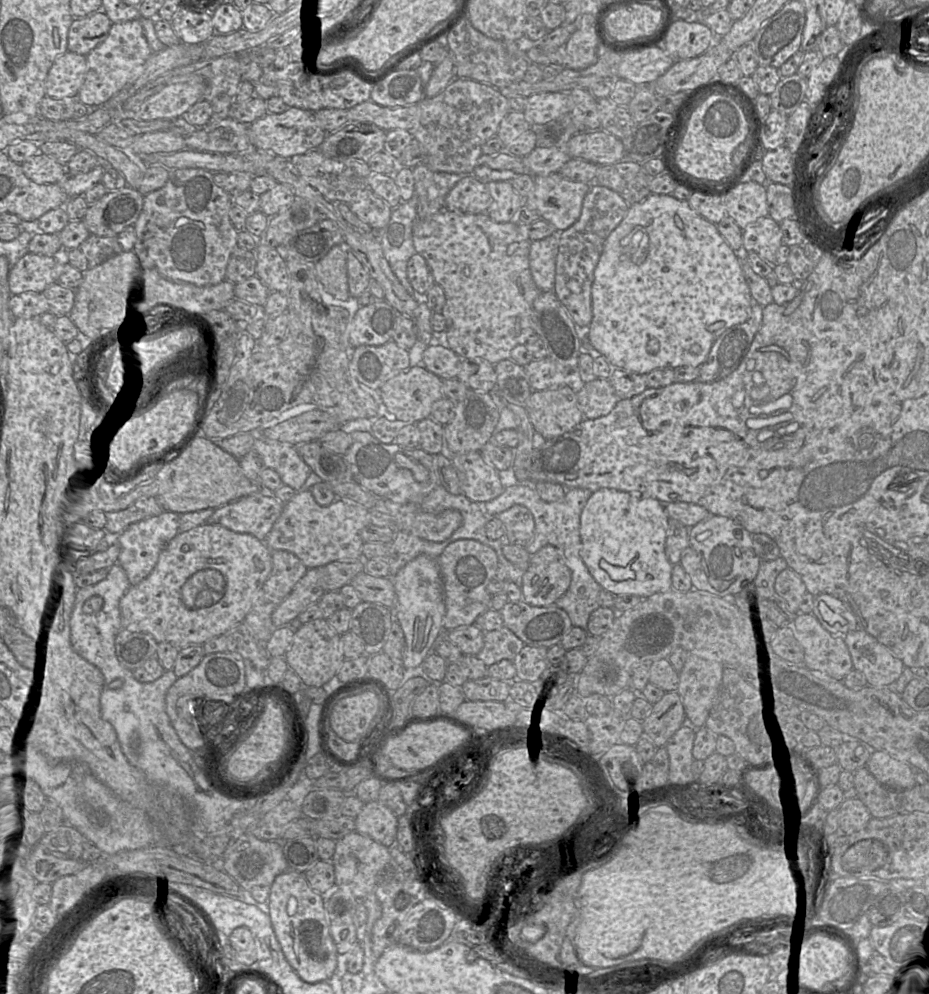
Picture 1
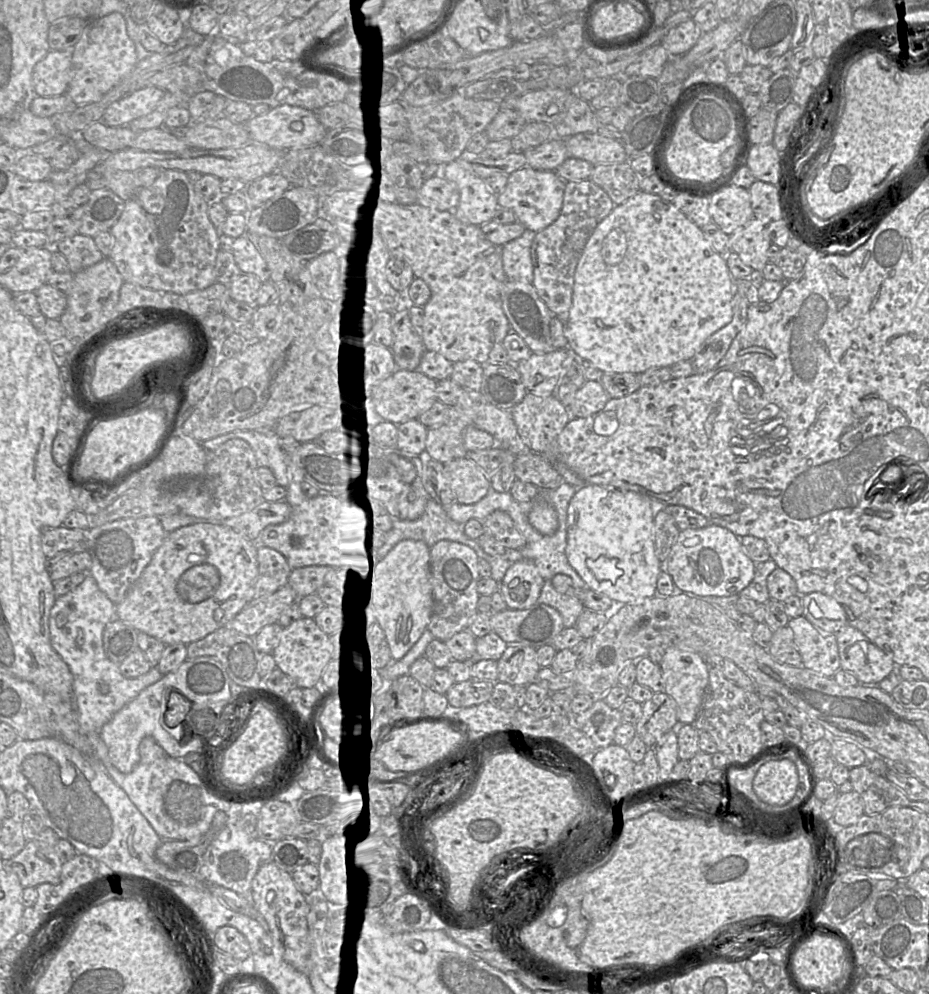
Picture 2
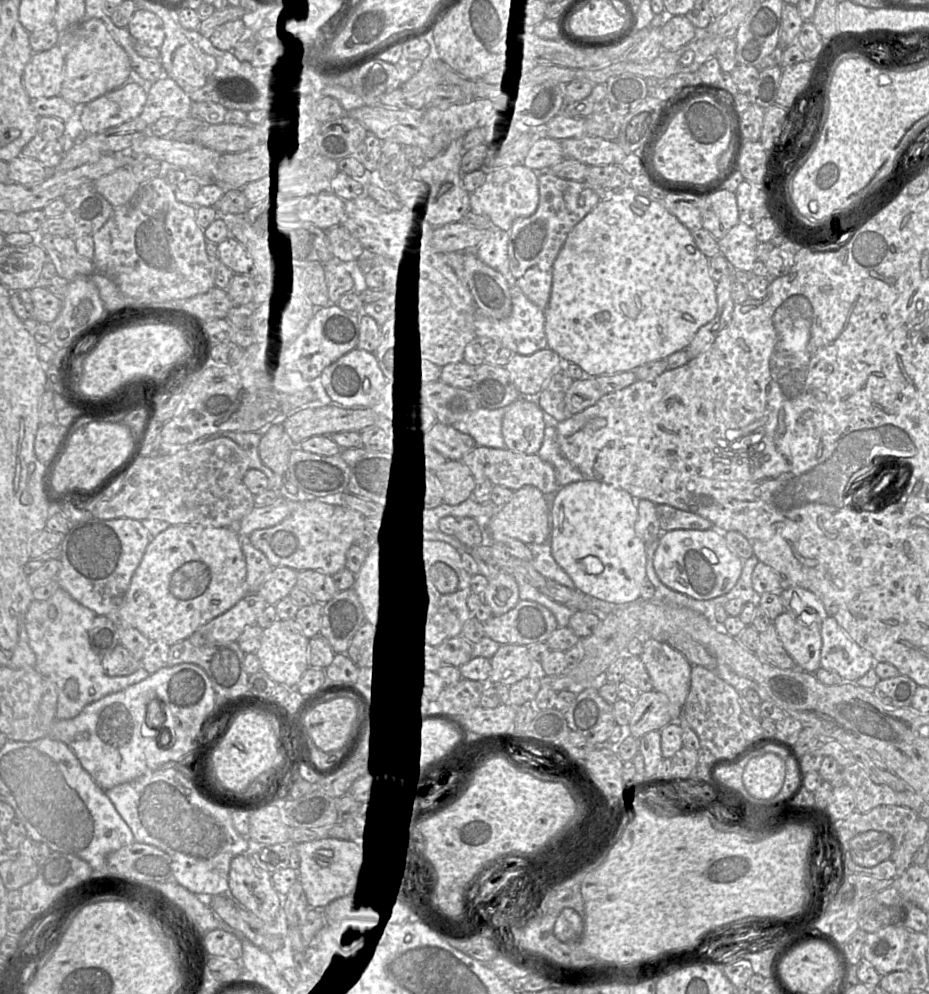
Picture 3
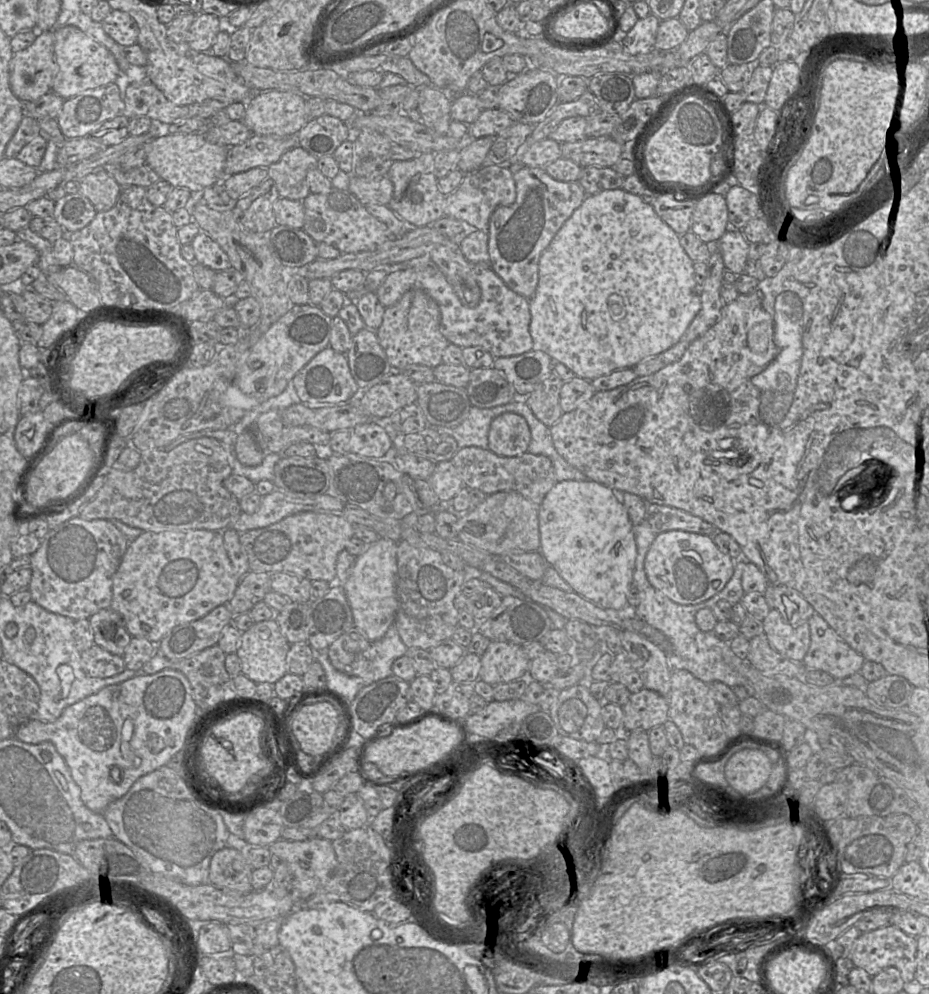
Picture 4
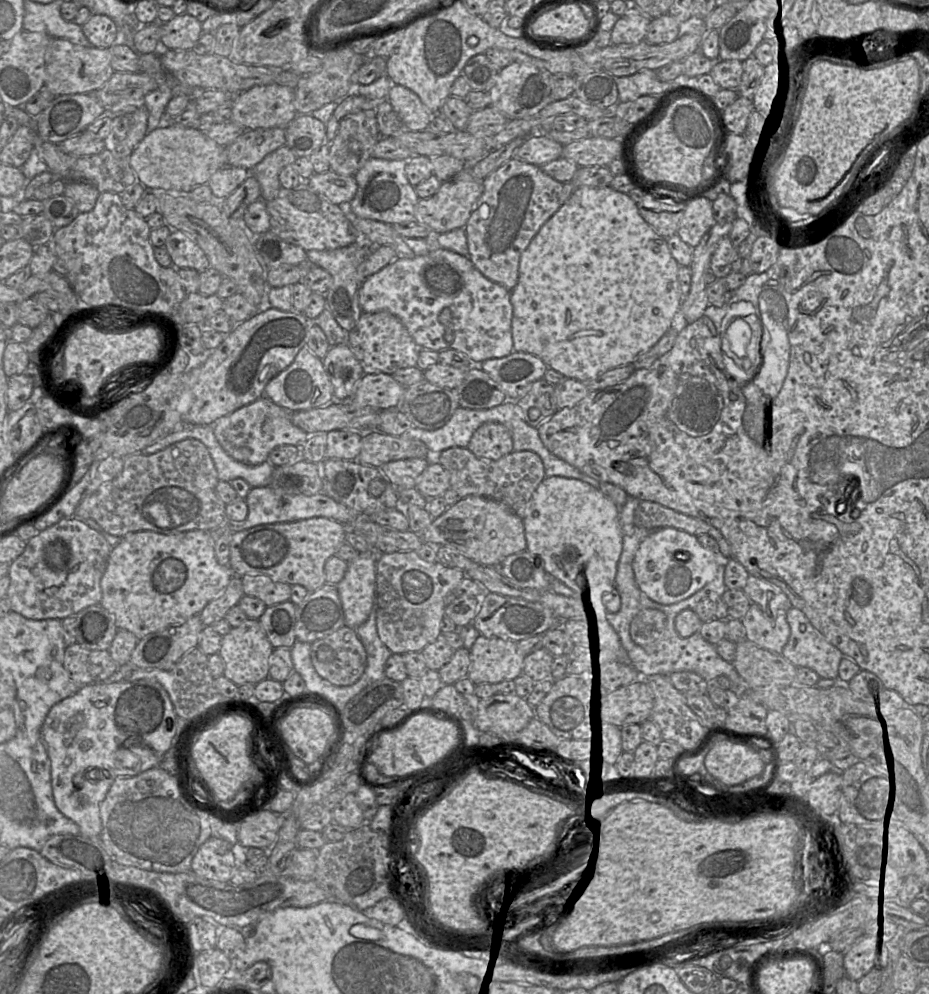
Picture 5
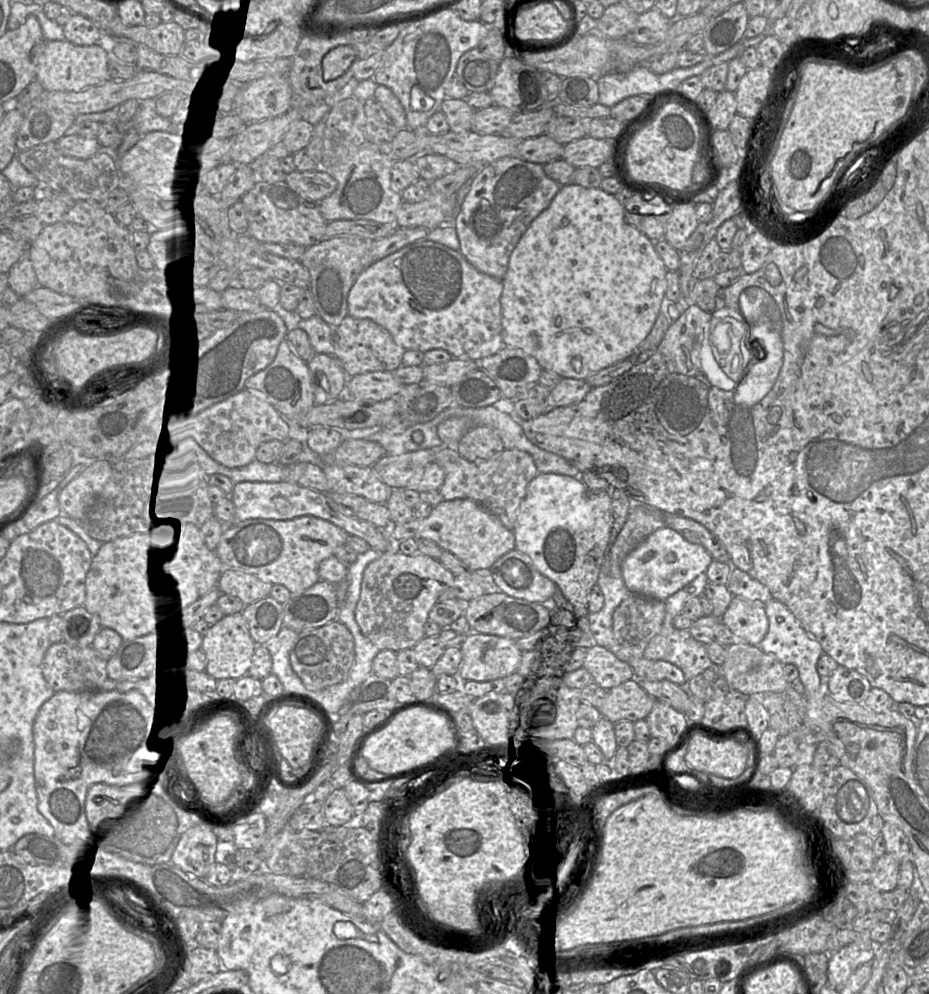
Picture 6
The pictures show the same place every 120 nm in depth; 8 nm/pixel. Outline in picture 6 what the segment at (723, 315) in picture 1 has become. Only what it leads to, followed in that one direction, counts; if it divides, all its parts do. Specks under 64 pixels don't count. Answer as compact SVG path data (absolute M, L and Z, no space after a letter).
M570 182L562 185L549 206L530 224L512 251L507 271L502 278L501 294L502 340L504 346L522 350L534 357L544 370L556 373L562 378L585 380L603 368L628 359L651 331L659 314L666 290L667 269L654 248L654 241L630 225L624 217L624 205L615 195L600 187L586 188Z

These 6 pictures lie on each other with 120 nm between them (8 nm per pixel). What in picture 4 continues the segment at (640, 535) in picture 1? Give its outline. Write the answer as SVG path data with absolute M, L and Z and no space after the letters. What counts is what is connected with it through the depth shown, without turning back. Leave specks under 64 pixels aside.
M589 479L581 481L565 480L556 482L550 489L550 491L545 495L543 501L539 505L538 521L540 533L539 552L541 553L545 561L551 567L553 567L557 571L557 573L570 585L573 592L581 595L585 599L604 609L613 609L619 611L627 605L627 593L633 580L637 547L633 532L633 525L628 517L625 507L618 500L617 492L613 491L611 488L605 485L599 484Z

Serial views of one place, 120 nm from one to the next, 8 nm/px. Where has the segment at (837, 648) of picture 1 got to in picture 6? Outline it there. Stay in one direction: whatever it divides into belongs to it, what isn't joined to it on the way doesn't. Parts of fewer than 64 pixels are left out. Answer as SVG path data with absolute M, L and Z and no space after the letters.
M734 596L721 622L735 635L738 641L758 646L768 631L765 604Z

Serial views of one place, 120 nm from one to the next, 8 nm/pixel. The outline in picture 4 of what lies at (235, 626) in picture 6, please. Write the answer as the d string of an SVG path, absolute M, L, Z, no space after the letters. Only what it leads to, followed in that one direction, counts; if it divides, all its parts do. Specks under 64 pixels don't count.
M275 620L255 623L243 632L236 651L241 660L241 674L256 684L276 683L288 673L290 646Z

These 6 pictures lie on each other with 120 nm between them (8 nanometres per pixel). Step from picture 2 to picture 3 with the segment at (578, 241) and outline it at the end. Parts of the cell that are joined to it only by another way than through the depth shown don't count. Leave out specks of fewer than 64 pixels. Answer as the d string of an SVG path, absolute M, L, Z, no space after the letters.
M550 171L538 172L539 203L536 211L524 218L514 220L508 231L508 258L510 272L522 293L542 310L548 305L553 264L572 229L598 204L599 196L584 182L559 178Z

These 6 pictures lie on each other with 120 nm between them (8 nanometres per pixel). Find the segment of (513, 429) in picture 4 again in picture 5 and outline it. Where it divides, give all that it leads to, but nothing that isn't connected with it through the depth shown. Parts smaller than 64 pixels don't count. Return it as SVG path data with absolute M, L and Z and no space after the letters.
M487 422L473 433L467 448L479 458L498 460L513 452L513 440L503 424Z

